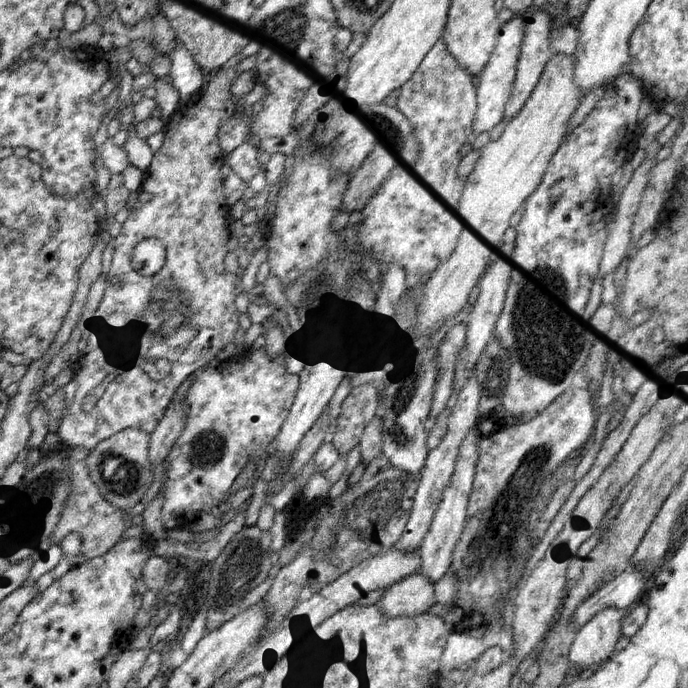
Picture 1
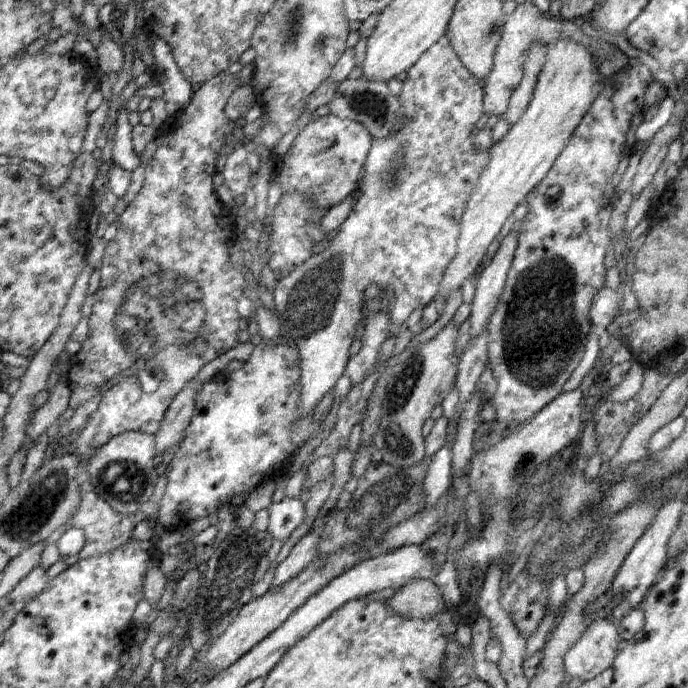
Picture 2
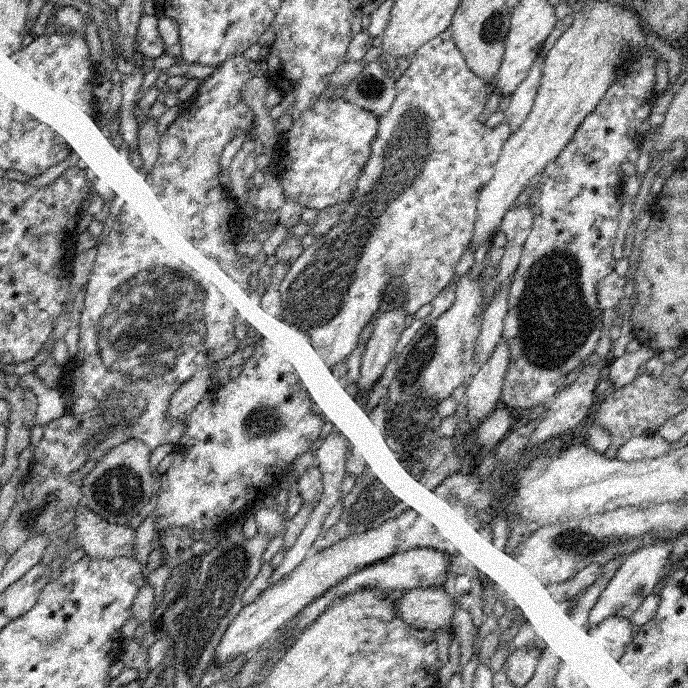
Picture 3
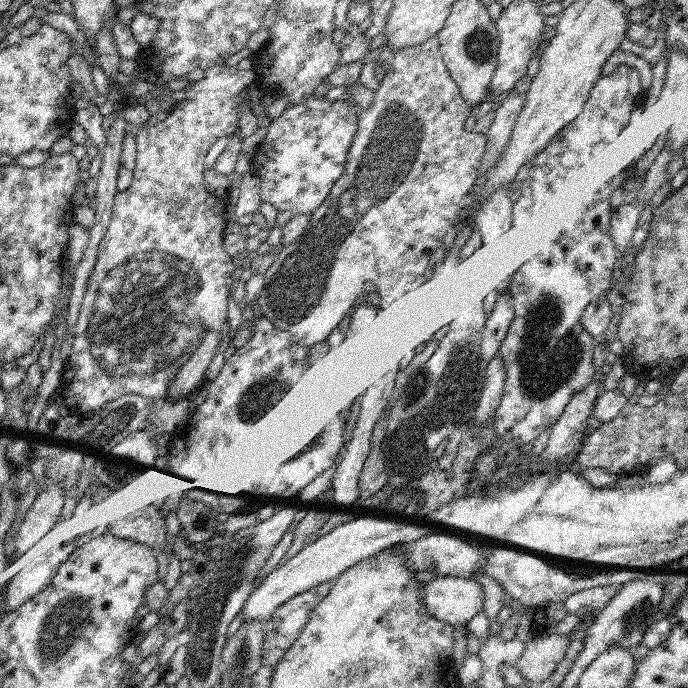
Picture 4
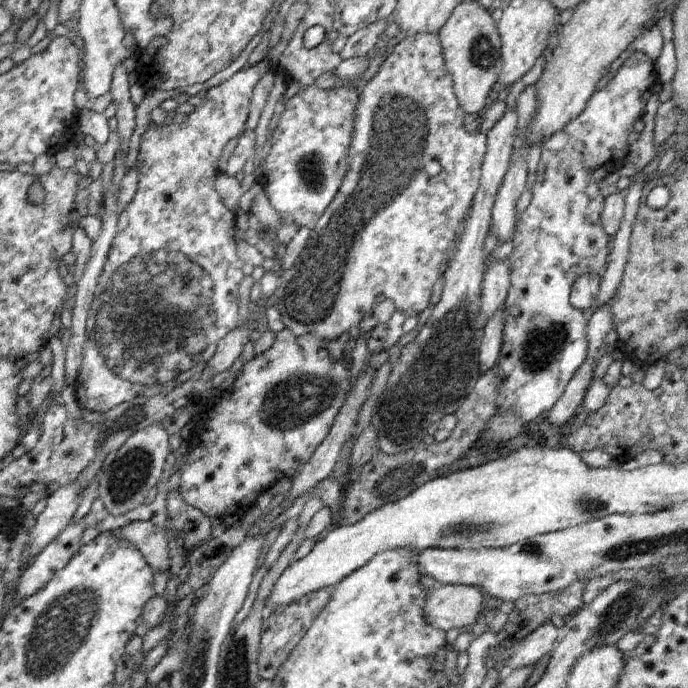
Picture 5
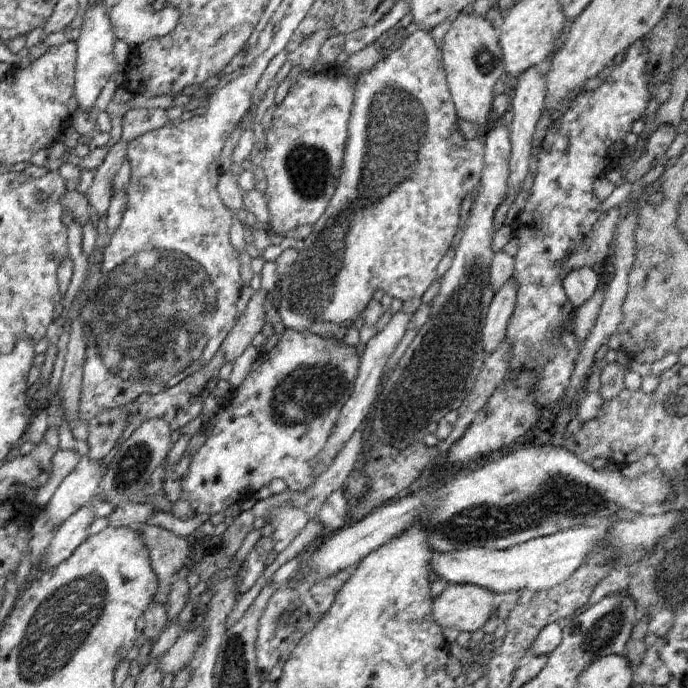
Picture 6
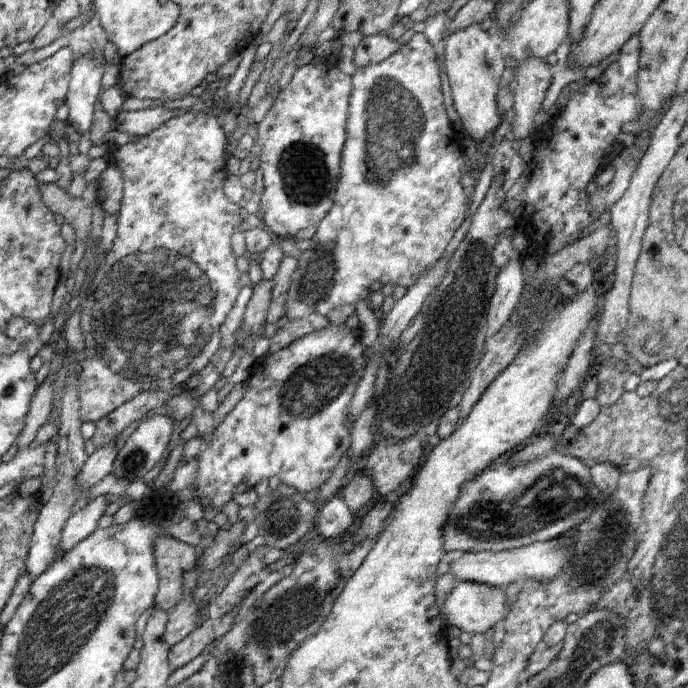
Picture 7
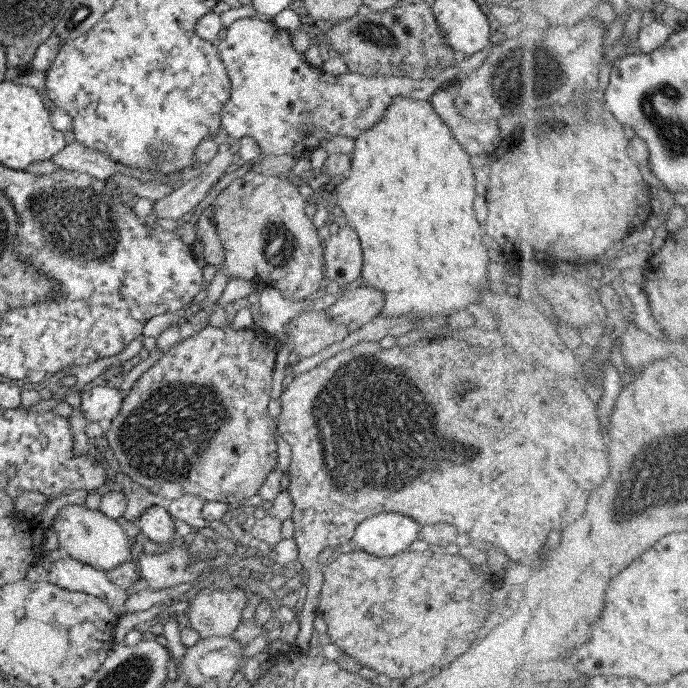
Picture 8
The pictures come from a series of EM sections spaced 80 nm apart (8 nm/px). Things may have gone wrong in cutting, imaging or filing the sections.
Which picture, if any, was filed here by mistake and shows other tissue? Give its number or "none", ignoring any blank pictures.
8

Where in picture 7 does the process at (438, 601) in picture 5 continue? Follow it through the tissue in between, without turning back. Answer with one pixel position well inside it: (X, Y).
(474, 608)

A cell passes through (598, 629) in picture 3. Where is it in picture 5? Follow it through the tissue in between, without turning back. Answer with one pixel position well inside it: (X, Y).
(596, 674)

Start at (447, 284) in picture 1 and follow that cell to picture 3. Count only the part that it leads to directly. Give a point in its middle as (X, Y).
(577, 72)

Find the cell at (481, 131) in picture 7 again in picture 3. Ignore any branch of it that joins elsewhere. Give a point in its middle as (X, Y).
(480, 28)

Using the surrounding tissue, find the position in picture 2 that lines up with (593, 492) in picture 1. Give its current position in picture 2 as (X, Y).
(587, 500)

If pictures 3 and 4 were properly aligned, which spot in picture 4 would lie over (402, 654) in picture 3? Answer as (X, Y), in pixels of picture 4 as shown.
(414, 640)

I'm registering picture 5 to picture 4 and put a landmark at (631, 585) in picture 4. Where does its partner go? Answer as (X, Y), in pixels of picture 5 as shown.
(616, 577)

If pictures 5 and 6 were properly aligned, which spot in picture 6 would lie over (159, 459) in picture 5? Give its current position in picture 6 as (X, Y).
(159, 459)

